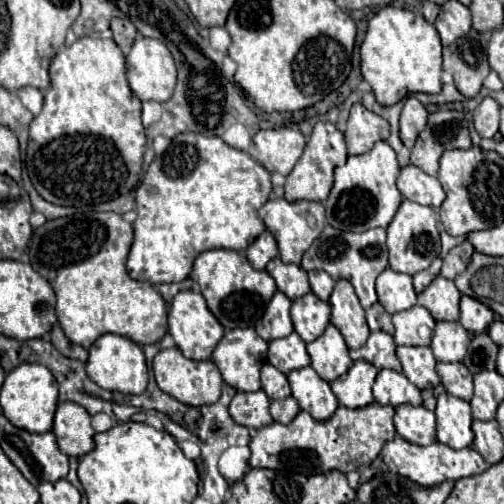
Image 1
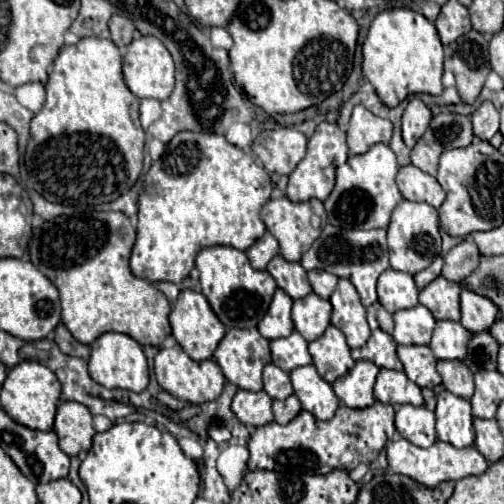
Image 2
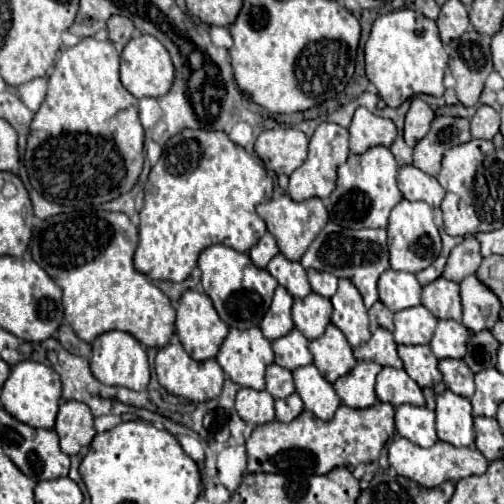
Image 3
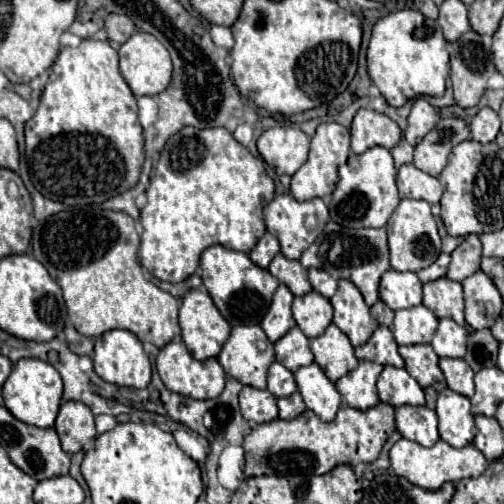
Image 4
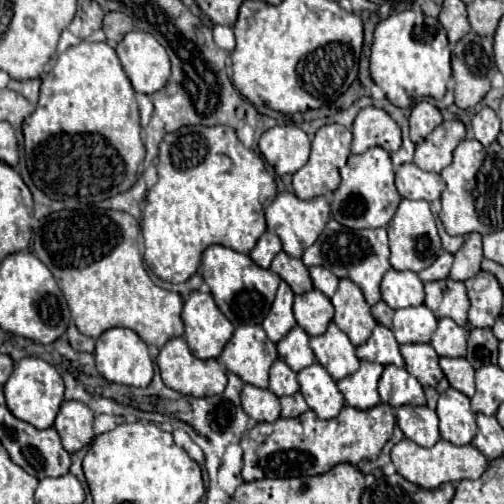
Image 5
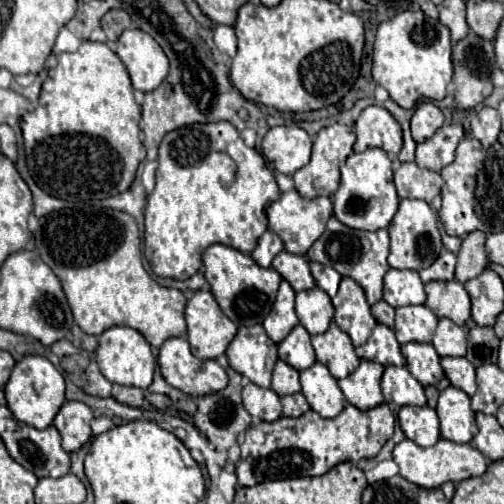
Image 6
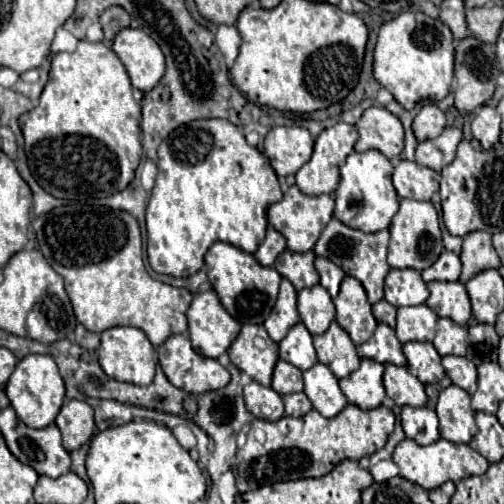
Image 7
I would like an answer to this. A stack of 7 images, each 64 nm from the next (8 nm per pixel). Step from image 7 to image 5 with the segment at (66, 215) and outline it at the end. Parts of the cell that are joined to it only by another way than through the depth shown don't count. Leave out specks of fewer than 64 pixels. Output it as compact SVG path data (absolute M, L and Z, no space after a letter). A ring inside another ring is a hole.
M88 208L88 210L60 210L52 212L44 220L40 220L38 230L34 232L34 254L50 268L54 274L66 302L70 306L74 324L86 336L98 338L102 332L114 326L124 326L134 330L146 344L154 344L162 348L168 340L184 334L182 322L182 306L184 298L178 292L170 292L158 288L148 272L144 270L142 254L138 250L138 222L126 214L116 210L102 210L102 208Z

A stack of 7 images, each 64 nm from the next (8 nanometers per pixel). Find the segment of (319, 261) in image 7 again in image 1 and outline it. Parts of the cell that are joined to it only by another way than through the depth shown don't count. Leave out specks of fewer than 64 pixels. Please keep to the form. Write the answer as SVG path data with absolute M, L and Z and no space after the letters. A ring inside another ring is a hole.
M308 272L308 280L310 280L310 286L312 286L312 292L320 298L320 300L328 300L332 290L334 290L334 280L332 276L328 276L326 272Z

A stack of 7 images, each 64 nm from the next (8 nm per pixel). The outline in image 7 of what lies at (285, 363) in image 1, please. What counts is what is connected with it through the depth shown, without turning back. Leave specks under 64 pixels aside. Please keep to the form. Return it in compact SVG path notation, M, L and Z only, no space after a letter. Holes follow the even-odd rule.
M302 322L292 326L286 338L280 342L280 358L294 364L302 372L318 362L316 350L312 346L312 334L308 328L304 328Z

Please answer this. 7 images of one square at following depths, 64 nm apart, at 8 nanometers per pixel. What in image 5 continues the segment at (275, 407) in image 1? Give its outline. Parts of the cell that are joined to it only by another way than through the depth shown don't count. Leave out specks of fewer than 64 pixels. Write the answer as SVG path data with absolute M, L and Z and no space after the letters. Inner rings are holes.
M300 392L292 396L282 396L280 404L282 404L282 414L280 414L282 418L296 418L308 410L308 404Z

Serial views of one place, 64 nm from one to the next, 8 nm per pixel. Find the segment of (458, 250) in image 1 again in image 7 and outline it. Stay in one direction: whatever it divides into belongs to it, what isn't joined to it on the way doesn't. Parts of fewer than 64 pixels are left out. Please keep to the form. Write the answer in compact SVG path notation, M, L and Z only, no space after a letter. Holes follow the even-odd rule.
M478 230L478 232L470 232L468 236L464 236L460 260L462 260L460 282L466 282L468 278L472 278L474 274L486 268L498 268L500 258L496 250L492 248L492 234Z

